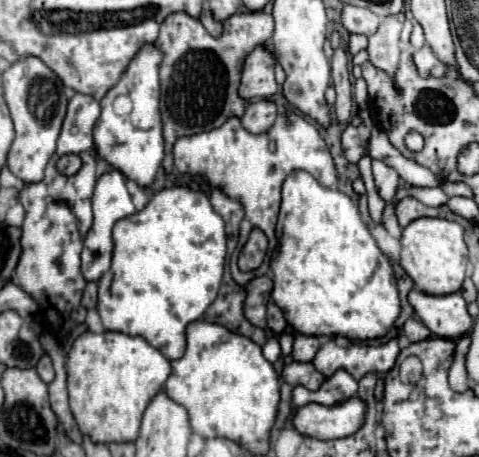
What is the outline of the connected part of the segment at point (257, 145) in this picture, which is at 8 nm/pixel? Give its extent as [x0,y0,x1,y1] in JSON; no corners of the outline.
[174,106,336,254]

